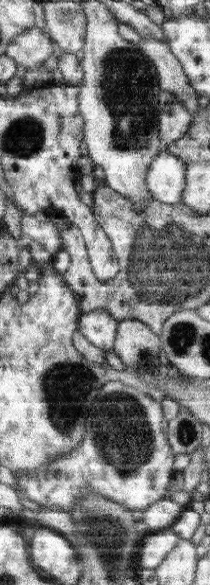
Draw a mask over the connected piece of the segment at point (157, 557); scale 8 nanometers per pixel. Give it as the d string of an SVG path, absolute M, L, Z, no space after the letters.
M173 526L150 533L143 545L142 566L158 569L168 554L179 546L180 540L181 535Z

